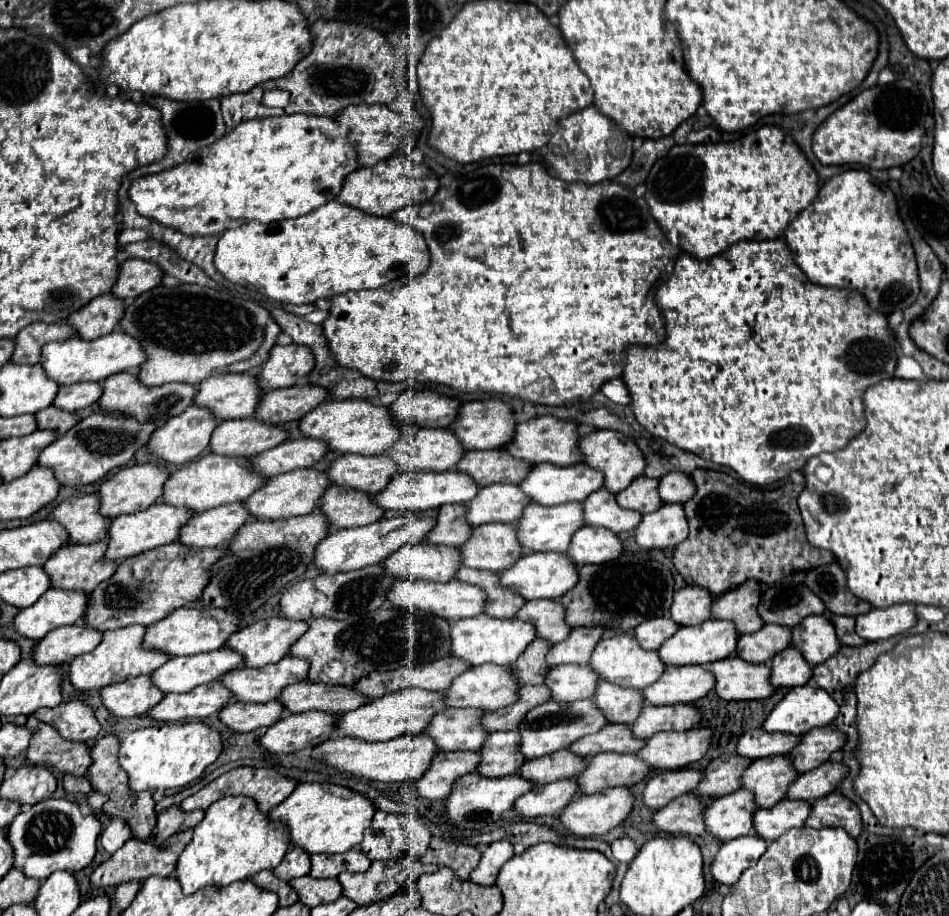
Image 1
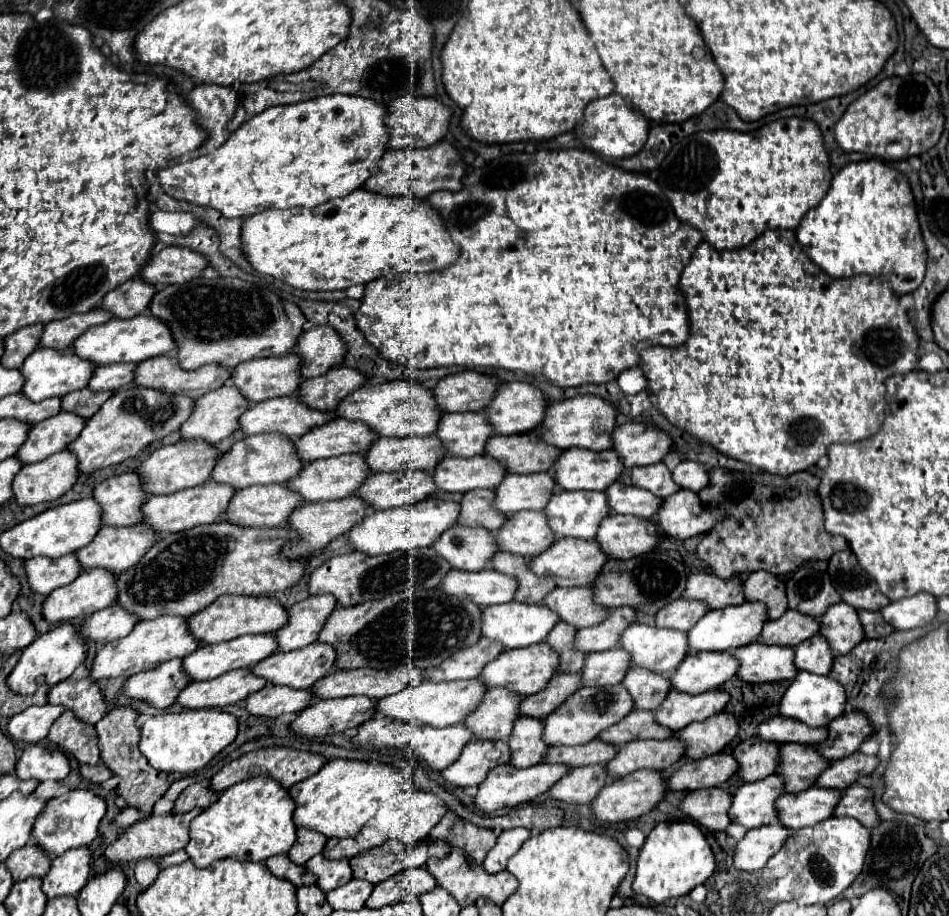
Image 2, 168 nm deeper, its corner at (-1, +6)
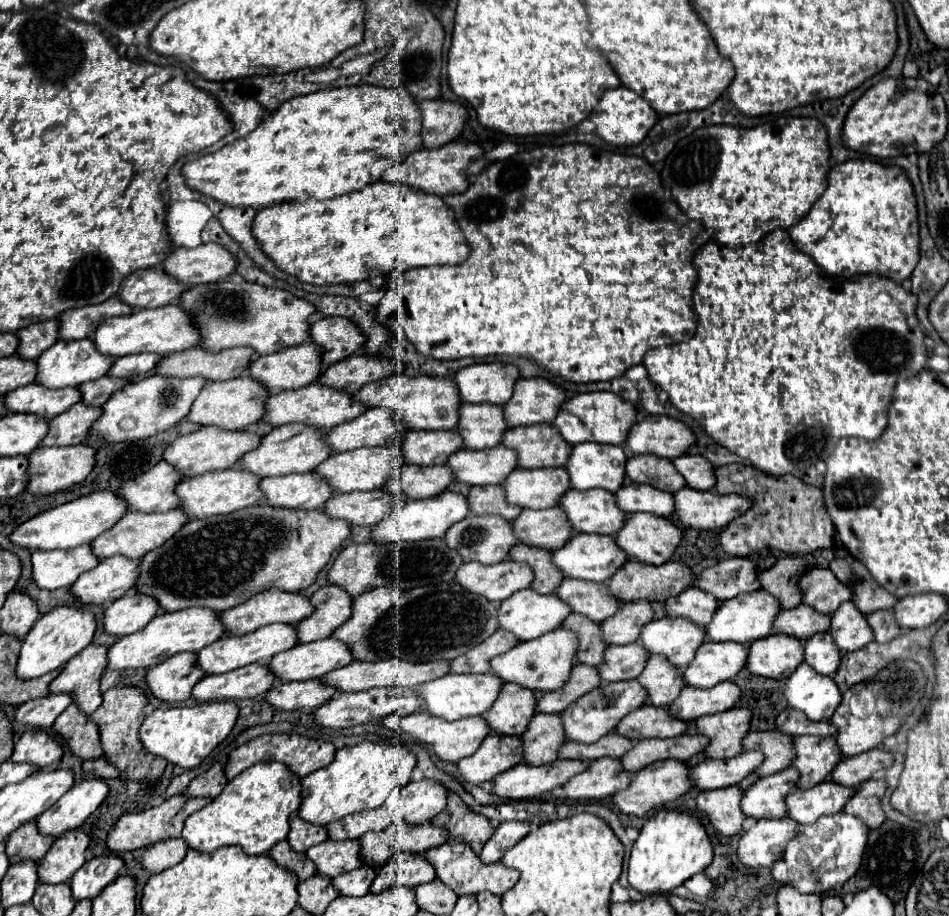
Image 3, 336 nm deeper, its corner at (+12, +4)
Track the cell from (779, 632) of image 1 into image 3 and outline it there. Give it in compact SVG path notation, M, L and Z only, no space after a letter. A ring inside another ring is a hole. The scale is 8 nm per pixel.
M798 605L794 609L782 611L774 623L776 633L794 635L802 641L810 639L816 633L828 631L828 629L830 629L830 615L820 613L810 605Z

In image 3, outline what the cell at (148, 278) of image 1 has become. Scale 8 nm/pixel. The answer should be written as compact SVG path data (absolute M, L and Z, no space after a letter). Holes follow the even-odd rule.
M204 243L194 249L176 247L166 257L162 269L186 285L216 283L230 277L238 267L238 259L220 243Z

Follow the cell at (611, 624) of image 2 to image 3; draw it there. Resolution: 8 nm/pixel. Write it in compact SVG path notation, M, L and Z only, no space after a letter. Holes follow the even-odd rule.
M650 601L624 603L620 611L602 621L604 639L608 645L634 643L640 637L642 627L652 619L654 619L654 607Z

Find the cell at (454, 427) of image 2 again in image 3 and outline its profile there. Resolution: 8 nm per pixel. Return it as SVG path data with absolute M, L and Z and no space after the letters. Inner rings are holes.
M464 403L460 407L458 433L464 437L464 449L488 449L502 443L508 429L504 407L492 403Z

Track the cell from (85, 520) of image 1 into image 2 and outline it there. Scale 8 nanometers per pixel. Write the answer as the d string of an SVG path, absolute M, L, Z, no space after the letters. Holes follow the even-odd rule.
M123 473L99 483L93 489L93 499L103 511L103 525L127 527L137 523L141 501L145 501L147 497L145 493L141 493L137 477L133 477L133 473Z

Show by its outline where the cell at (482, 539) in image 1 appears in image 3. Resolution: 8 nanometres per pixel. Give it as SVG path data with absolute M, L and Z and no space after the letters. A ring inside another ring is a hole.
M560 507L540 511L524 509L514 521L514 531L522 543L544 547L550 551L560 549L574 537L574 529Z

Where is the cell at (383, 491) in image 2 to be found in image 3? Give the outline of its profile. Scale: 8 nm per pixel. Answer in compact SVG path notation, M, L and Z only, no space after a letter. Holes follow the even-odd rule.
M404 465L402 471L396 471L390 477L386 489L396 495L404 491L410 499L424 499L446 491L452 481L454 471L450 471L448 465L432 465L432 467Z

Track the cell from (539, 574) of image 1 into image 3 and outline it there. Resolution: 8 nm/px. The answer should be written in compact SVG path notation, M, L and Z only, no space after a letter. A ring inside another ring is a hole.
M578 533L568 541L564 547L556 549L552 553L552 561L562 569L566 577L572 579L584 579L584 581L608 581L624 561L630 557L616 545L616 539L612 535L592 535L592 533Z

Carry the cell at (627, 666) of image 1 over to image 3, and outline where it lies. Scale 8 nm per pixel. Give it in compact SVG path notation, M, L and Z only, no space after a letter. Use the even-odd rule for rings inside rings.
M662 617L642 629L640 643L650 655L666 655L680 669L688 667L698 647L706 639L706 629L692 623L688 617Z

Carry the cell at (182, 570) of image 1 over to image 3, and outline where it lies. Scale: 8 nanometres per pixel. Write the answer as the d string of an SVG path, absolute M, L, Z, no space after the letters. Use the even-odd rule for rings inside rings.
M252 505L228 515L192 519L170 541L166 541L156 551L150 551L140 561L140 577L136 581L136 589L140 593L152 595L164 611L180 611L188 607L226 611L270 587L284 591L302 591L310 587L318 573L328 565L332 553L350 537L350 533L352 525L348 521L332 519L320 509L304 511Z

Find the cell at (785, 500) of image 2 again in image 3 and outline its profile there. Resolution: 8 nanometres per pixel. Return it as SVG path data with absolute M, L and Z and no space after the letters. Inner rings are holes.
M732 463L716 469L716 491L748 495L754 499L752 509L736 517L718 537L726 553L736 557L748 557L752 553L762 553L766 557L770 547L778 547L788 555L814 553L816 549L828 549L834 543L834 525L824 507L824 497L818 487L802 483L792 473L782 477L772 477L758 471L752 465Z

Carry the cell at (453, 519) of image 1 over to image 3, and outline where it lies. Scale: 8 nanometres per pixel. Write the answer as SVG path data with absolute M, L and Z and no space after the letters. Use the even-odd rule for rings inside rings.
M476 485L468 493L468 501L470 501L470 513L476 513L476 515L502 515L508 521L516 519L516 515L520 515L520 509L522 509L522 507L510 505L506 501L502 485L484 485L484 487Z

